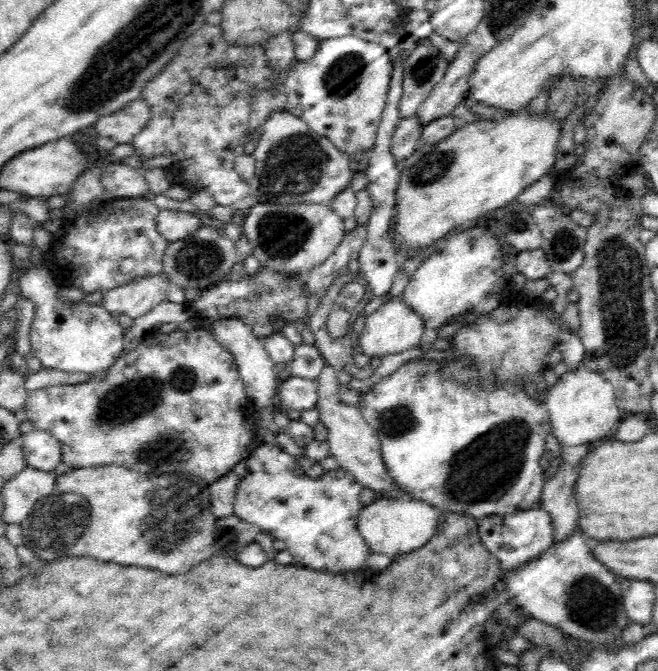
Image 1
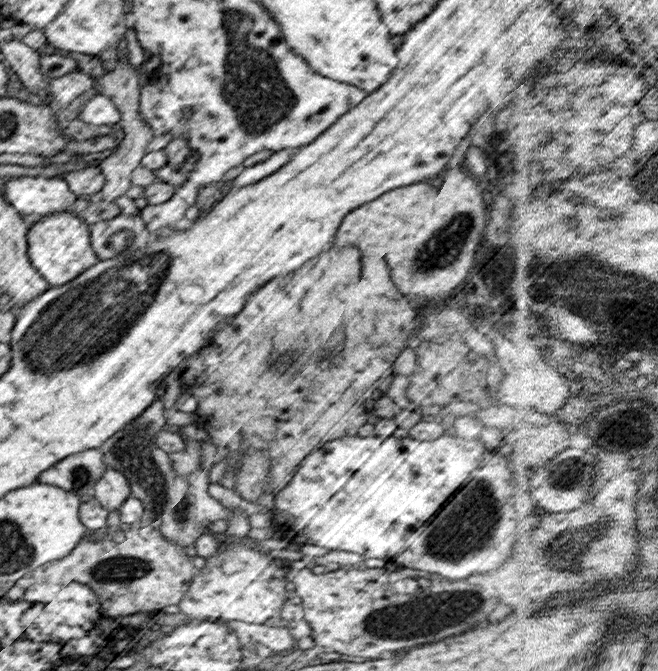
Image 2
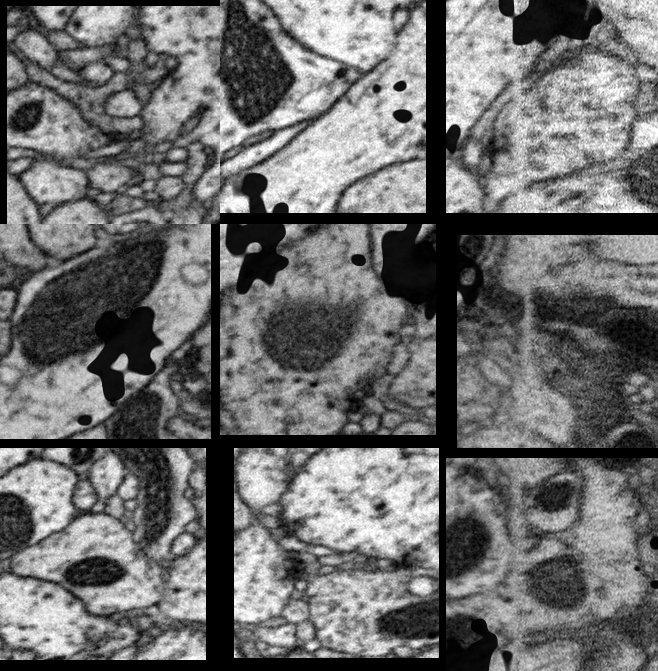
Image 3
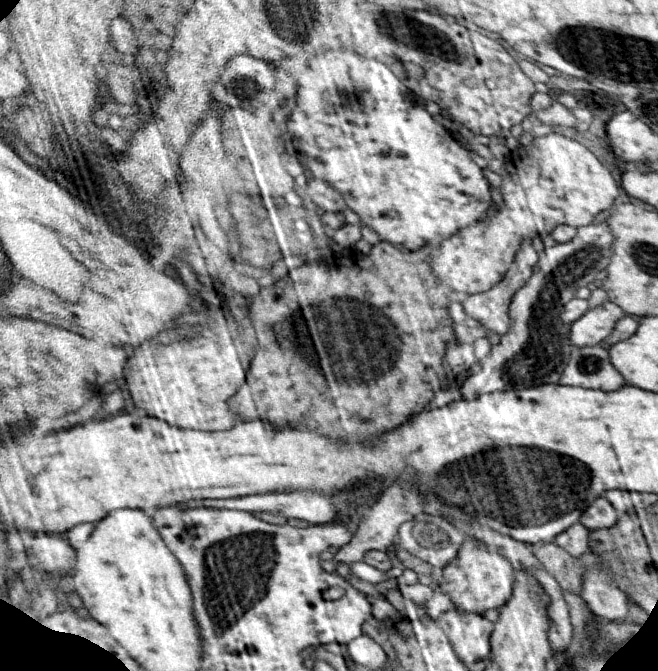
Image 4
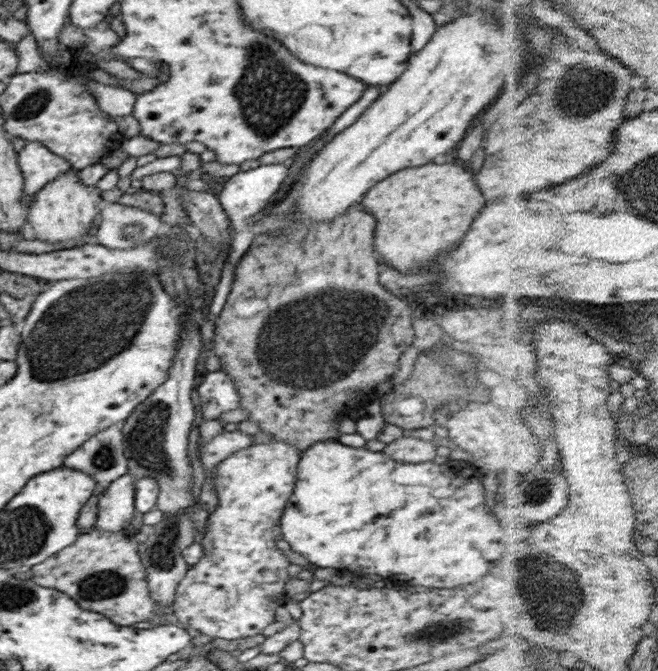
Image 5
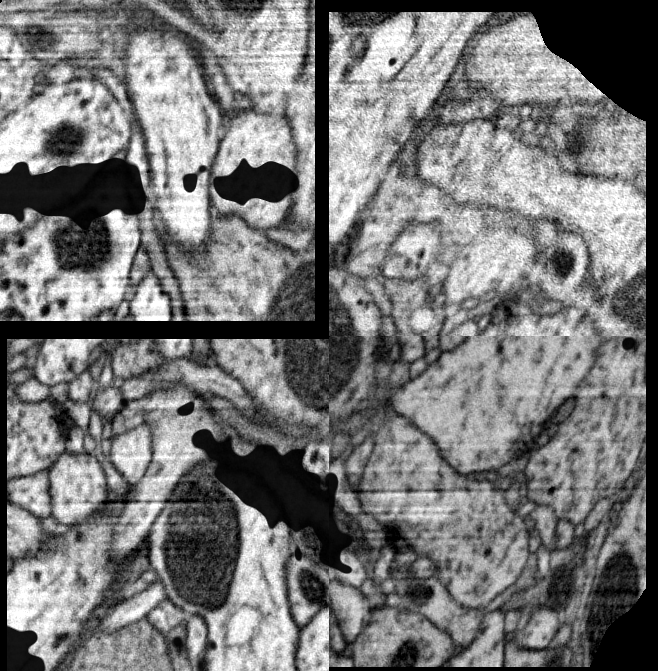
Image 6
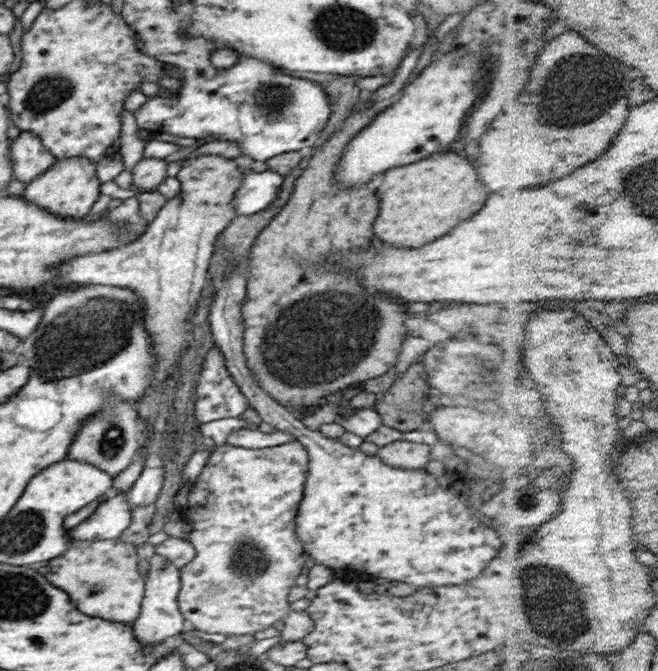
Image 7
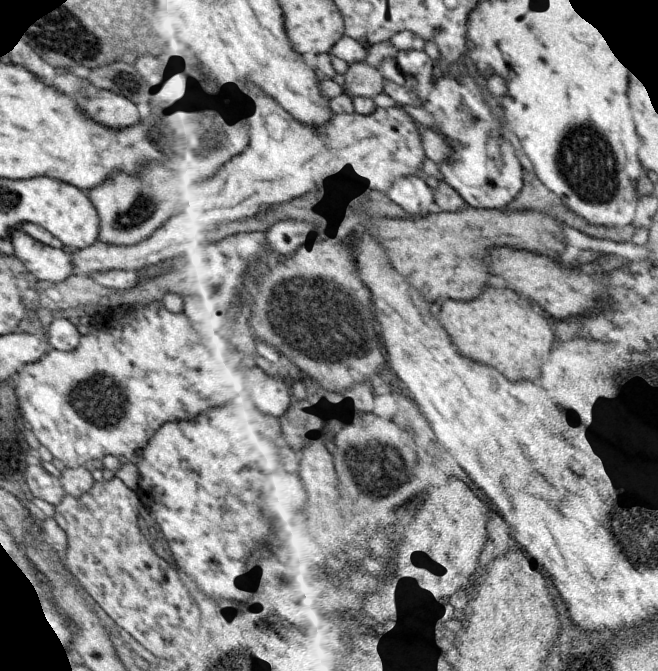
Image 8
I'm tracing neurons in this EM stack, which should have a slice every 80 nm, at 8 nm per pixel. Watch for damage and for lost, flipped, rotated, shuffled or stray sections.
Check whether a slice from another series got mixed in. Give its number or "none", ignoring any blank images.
1

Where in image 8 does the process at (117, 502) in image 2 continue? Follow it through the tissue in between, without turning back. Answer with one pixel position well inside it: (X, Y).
(47, 265)

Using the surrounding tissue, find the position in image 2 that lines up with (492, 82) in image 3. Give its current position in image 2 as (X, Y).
(474, 105)

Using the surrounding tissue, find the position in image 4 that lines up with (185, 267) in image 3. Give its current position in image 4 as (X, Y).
(405, 462)

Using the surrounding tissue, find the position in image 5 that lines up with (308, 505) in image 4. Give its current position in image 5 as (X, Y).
(248, 185)

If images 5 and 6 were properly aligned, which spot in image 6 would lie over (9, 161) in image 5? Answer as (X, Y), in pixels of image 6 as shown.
(16, 514)

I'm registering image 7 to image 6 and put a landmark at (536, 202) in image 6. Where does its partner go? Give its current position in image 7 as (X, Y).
(569, 442)

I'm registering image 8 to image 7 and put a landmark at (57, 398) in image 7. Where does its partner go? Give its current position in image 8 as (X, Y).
(129, 153)

